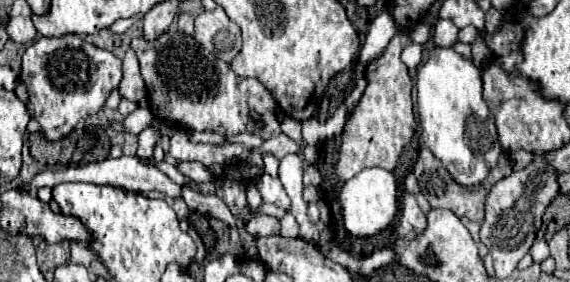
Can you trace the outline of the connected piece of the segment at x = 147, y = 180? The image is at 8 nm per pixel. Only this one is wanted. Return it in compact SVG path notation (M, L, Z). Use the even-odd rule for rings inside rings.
M121 156L117 160L113 158L107 158L103 162L87 162L87 164L81 164L81 166L67 166L63 170L57 170L57 172L41 172L37 174L29 184L25 184L25 190L33 190L33 188L41 188L41 186L57 186L59 182L89 182L89 184L109 184L109 186L115 186L115 188L125 188L125 190L131 190L131 192L149 192L149 190L157 190L157 192L163 192L165 196L171 196L171 198L179 198L179 190L181 186L177 186L175 182L169 180L167 174L163 174L157 166L153 164L141 164L135 156Z

